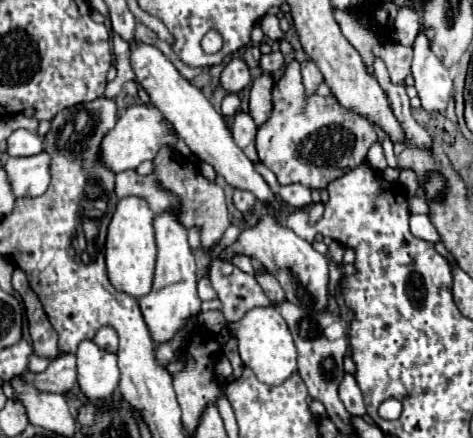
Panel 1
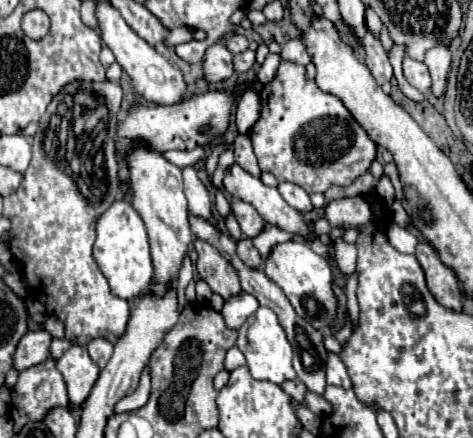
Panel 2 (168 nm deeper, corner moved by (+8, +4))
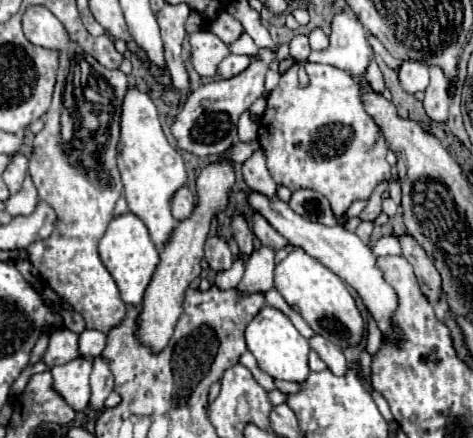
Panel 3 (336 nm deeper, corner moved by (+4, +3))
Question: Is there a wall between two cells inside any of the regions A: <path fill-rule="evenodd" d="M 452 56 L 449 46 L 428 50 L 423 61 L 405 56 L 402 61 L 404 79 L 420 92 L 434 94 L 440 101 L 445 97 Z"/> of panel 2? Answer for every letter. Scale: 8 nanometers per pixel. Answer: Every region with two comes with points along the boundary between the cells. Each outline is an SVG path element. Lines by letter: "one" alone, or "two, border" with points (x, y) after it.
A: two, border (423, 61), (431, 80), (429, 93)

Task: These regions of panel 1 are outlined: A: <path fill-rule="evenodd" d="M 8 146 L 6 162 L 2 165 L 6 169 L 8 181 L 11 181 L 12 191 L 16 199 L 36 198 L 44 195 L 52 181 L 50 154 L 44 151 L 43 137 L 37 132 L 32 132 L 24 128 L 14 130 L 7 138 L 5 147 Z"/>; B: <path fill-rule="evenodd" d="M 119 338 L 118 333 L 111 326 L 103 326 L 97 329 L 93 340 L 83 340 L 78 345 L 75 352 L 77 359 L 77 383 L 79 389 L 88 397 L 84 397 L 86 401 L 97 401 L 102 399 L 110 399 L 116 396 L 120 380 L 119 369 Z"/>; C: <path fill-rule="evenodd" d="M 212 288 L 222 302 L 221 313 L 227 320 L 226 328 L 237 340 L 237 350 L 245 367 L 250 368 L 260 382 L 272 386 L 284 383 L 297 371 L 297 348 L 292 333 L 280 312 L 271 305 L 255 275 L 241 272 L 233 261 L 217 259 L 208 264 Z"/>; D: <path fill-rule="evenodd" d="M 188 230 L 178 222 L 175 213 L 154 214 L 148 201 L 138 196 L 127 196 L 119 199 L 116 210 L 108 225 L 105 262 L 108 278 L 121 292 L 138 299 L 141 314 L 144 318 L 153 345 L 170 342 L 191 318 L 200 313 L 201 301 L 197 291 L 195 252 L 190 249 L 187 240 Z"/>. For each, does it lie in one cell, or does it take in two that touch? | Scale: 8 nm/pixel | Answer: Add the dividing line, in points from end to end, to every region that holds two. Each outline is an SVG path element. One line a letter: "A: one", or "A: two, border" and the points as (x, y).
A: two, border (43, 151), (31, 155), (6, 156)
B: two, border (93, 340), (99, 347), (117, 353)
C: two, border (270, 305), (253, 307), (246, 311), (239, 319), (227, 323)
D: two, border (155, 215), (153, 218), (153, 230), (156, 258), (151, 288), (137, 298)

